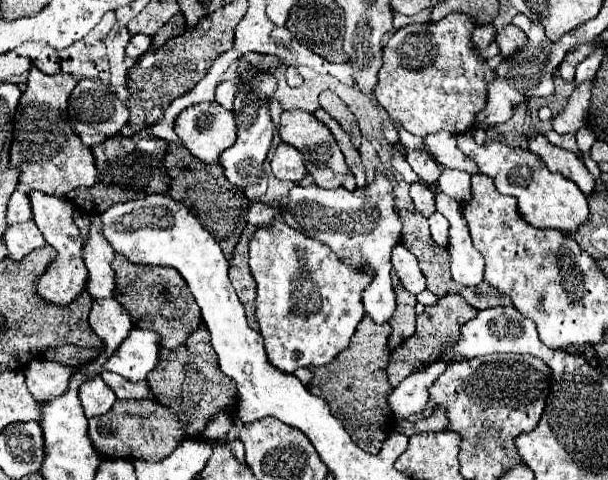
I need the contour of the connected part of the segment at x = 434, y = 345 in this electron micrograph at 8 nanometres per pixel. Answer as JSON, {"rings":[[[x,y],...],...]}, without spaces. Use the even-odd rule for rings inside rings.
{"rings":[[[445,295],[441,297],[435,305],[431,307],[425,307],[425,311],[421,315],[417,315],[417,331],[415,335],[411,335],[405,343],[401,343],[393,353],[391,353],[391,359],[389,359],[389,365],[387,365],[387,375],[389,375],[389,383],[393,387],[397,387],[407,375],[411,375],[413,367],[421,361],[429,363],[431,357],[437,357],[441,355],[449,345],[451,341],[457,341],[459,339],[459,327],[467,321],[471,321],[473,317],[477,315],[477,309],[471,307],[469,303],[465,303],[465,299],[461,295]]]}

